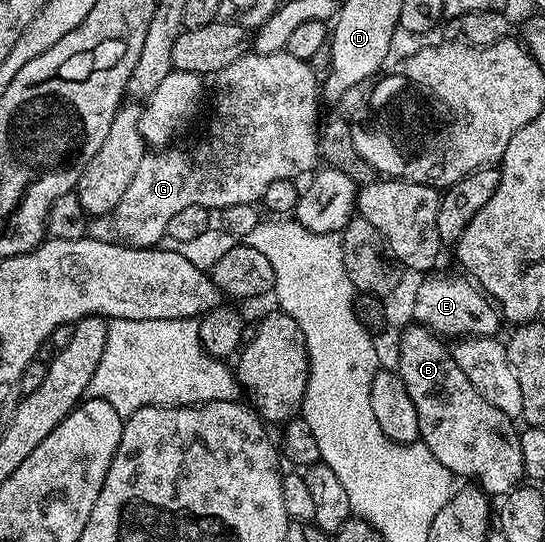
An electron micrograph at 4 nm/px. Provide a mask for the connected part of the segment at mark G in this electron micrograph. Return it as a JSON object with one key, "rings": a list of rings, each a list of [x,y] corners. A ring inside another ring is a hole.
{"rings":[[[284,49],[272,54],[248,52],[221,68],[213,78],[215,95],[211,98],[211,119],[203,139],[192,150],[182,150],[175,144],[144,153],[129,188],[113,211],[114,233],[126,245],[155,248],[167,236],[169,219],[184,208],[204,206],[209,211],[221,212],[233,204],[255,204],[273,180],[299,180],[302,174],[310,175],[321,158],[321,82],[318,77],[315,79],[311,66],[314,65],[308,59],[293,56]]]}

